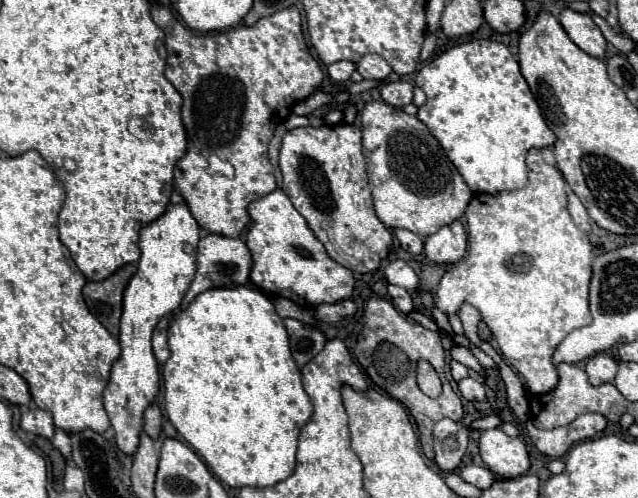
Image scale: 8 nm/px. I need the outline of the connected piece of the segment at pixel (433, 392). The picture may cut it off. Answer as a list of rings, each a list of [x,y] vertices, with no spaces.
[[[420,361],[418,365],[418,387],[428,397],[440,395],[440,379],[436,377],[436,371],[432,369],[432,365],[428,365],[426,361]]]

